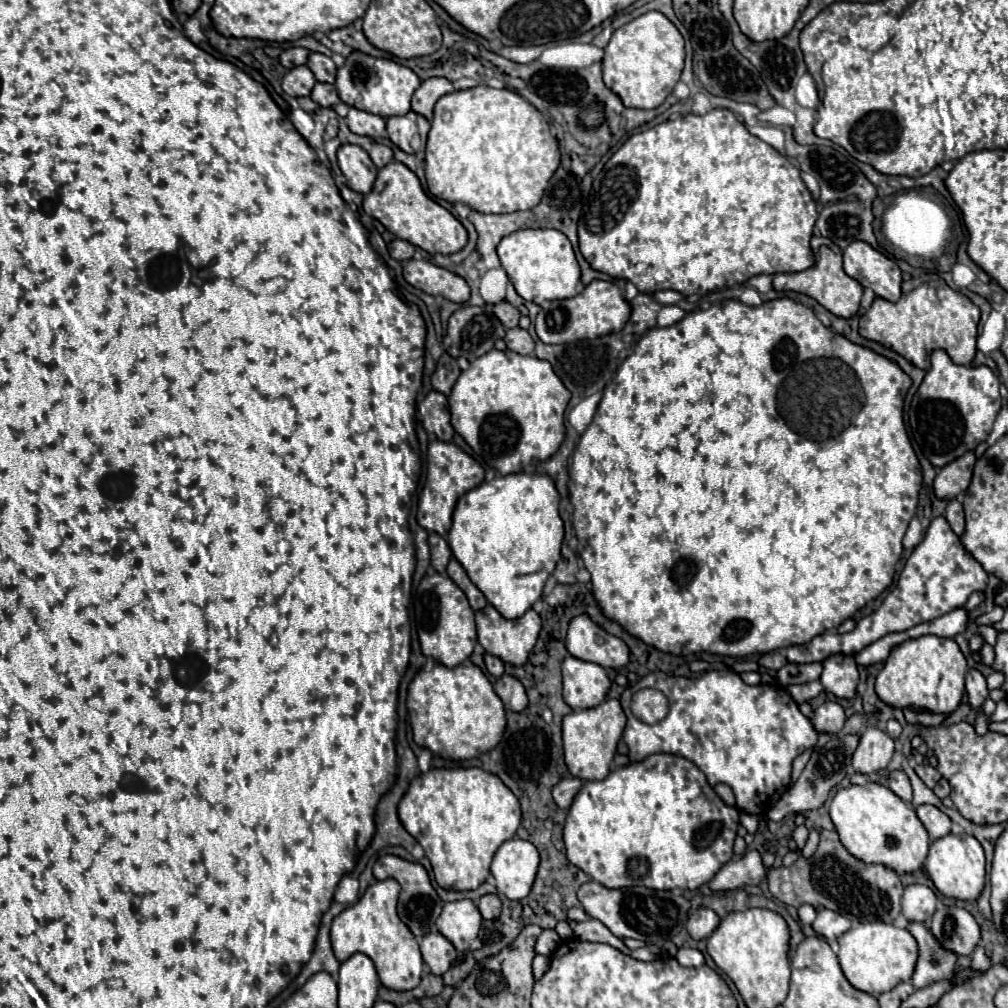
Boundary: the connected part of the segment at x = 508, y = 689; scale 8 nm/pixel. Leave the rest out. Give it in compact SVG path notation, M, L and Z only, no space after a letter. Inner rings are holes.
M503 674L501 678L497 678L495 682L495 692L499 694L499 698L503 700L503 704L513 710L513 712L521 712L527 706L527 694L523 684L509 674Z

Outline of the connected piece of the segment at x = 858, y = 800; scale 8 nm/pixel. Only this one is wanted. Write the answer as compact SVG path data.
M869 782L865 786L849 784L847 788L839 788L829 806L829 814L843 846L855 858L867 864L885 864L899 874L915 872L923 866L929 850L927 830L919 822L915 810L907 806L889 786Z

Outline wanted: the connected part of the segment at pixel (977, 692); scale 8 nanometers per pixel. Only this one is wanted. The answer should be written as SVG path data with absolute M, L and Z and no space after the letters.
M971 668L971 670L967 672L965 688L967 688L967 692L969 692L969 704L971 704L973 708L979 708L979 706L983 704L983 700L987 698L987 694L989 694L985 676L983 676L977 668Z

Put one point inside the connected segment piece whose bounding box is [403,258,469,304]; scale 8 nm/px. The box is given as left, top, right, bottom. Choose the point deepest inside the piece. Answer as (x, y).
(436, 281)

